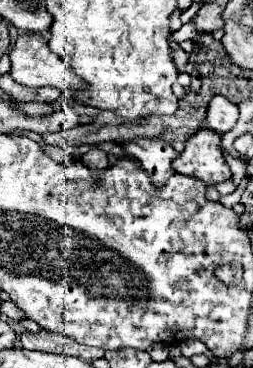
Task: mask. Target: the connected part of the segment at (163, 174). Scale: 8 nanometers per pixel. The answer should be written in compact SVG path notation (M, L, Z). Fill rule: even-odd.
M142 138L136 142L124 144L122 150L128 154L134 154L142 162L142 168L146 168L154 184L166 184L166 180L174 174L172 160L178 156L178 152L164 140Z

